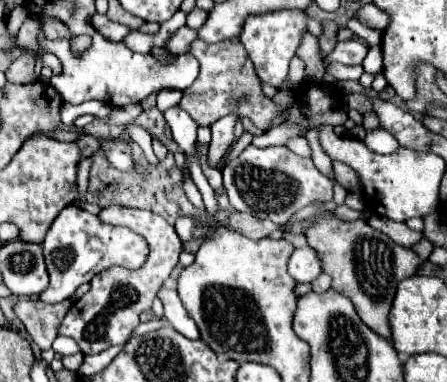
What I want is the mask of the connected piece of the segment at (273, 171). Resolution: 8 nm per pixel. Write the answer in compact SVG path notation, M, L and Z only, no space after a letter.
M248 145L236 159L222 167L224 189L230 197L230 205L236 211L252 213L260 219L270 219L278 227L286 225L288 219L312 201L330 201L332 183L312 163L294 155L288 147L254 147Z

